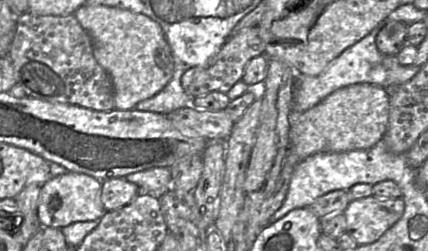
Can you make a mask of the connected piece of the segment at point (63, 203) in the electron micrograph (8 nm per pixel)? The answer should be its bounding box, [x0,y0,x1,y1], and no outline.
[38,172,107,228]

